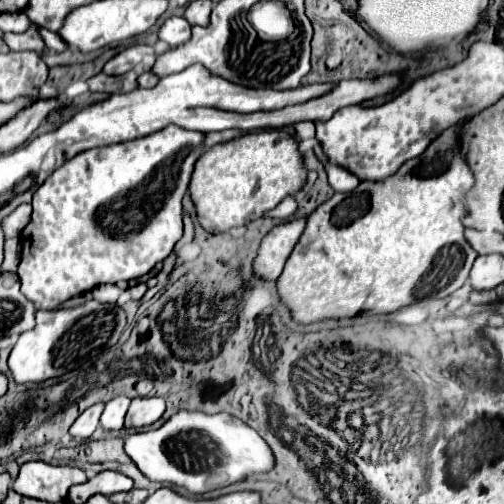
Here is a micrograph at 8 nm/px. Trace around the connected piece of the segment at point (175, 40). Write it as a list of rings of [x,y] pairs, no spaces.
[[[169,17],[159,27],[159,39],[169,43],[171,47],[177,47],[191,39],[191,25],[187,25],[187,21],[183,21],[183,17]]]

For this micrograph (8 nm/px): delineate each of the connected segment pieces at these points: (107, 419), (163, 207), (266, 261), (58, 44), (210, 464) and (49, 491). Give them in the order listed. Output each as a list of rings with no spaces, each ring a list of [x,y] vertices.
[[[115,397],[111,401],[105,403],[105,409],[99,417],[99,423],[103,429],[107,431],[119,431],[123,429],[123,419],[125,419],[125,413],[127,413],[127,407],[129,407],[129,397]]]
[[[169,125],[167,129],[161,129],[159,133],[151,133],[151,137],[139,137],[139,141],[127,141],[123,145],[107,145],[107,147],[99,147],[99,149],[89,149],[87,153],[75,155],[71,161],[67,161],[65,165],[55,169],[55,173],[51,173],[51,177],[47,177],[47,181],[33,195],[33,215],[31,215],[29,225],[21,233],[21,261],[19,261],[19,267],[17,267],[17,275],[21,279],[23,295],[33,301],[35,309],[57,309],[63,301],[71,299],[73,295],[91,291],[97,285],[117,283],[117,281],[131,281],[131,279],[143,277],[145,273],[149,273],[155,267],[155,263],[163,261],[173,251],[175,243],[183,235],[181,199],[187,193],[189,177],[193,173],[193,165],[195,165],[197,157],[201,157],[203,149],[205,149],[205,133],[201,133],[201,131],[183,131],[177,125]]]
[[[299,217],[273,227],[257,249],[253,259],[253,275],[263,281],[275,281],[283,271],[283,265],[297,245],[301,233],[305,231],[305,225],[307,217]]]
[[[39,29],[39,33],[41,33],[47,49],[53,49],[53,51],[57,51],[57,53],[61,53],[61,51],[67,49],[67,45],[63,45],[63,39],[59,39],[57,33],[51,33],[51,31],[47,31],[47,29]]]
[[[179,411],[159,429],[129,435],[125,449],[151,481],[175,483],[189,493],[227,487],[243,481],[247,475],[267,473],[275,467],[275,455],[267,441],[251,425],[229,413],[207,415],[201,411]]]
[[[43,461],[23,463],[13,489],[31,499],[41,501],[65,501],[67,491],[75,483],[85,483],[87,475],[79,467],[71,465],[49,465]]]

